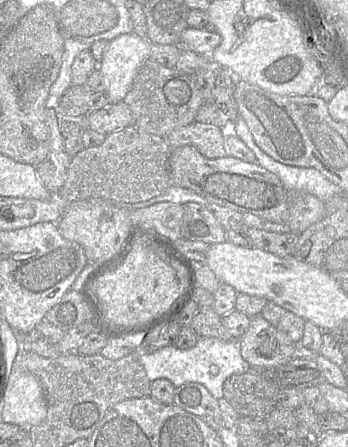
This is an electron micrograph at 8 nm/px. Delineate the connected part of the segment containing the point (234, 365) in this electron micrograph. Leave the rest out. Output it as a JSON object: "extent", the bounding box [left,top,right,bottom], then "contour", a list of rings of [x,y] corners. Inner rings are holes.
{"extent":[139,337,251,400],"contour":[[[199,337],[197,344],[190,349],[182,350],[172,345],[153,353],[140,352],[139,360],[150,382],[156,379],[167,379],[175,387],[185,383],[199,383],[218,400],[223,398],[223,385],[229,376],[246,373],[251,368],[241,355],[238,340],[223,341],[211,337]],[[211,365],[218,366],[217,375],[213,376],[210,373]]]}

